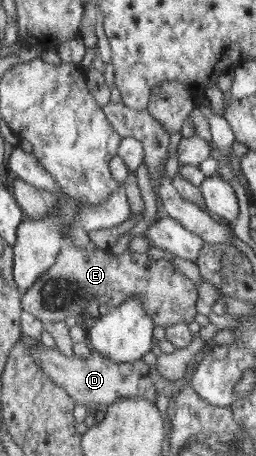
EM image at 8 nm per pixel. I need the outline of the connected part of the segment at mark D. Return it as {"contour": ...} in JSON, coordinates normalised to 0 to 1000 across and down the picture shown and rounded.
{"contour":[[[164,752],[117,759],[133,792],[145,792],[148,800],[270,862],[293,886],[371,882],[379,888],[426,888],[469,873],[555,868],[613,888],[613,862],[625,853],[602,842],[594,809],[566,792],[543,787],[527,794],[457,796],[410,785],[391,772],[355,772],[340,787],[316,787],[297,779],[246,779],[223,763],[180,761]]]}

